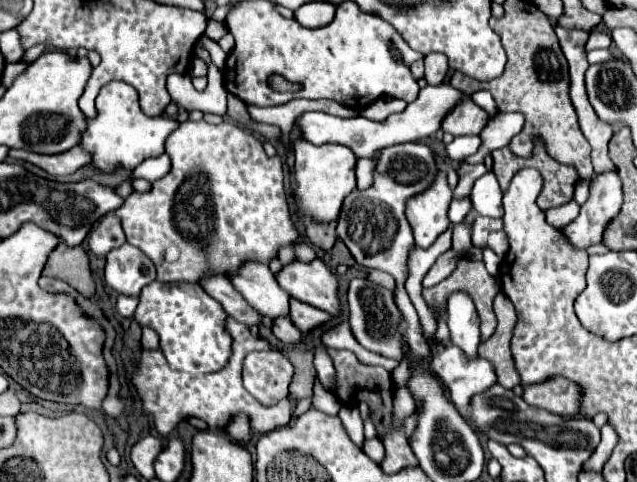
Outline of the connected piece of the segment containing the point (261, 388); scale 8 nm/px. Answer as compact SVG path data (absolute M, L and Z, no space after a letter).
M255 351L243 361L245 389L265 405L273 405L289 391L293 365L277 351Z

